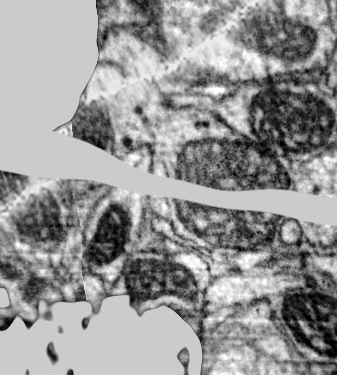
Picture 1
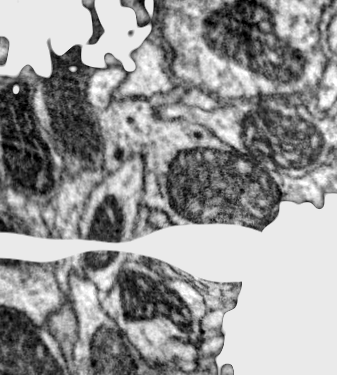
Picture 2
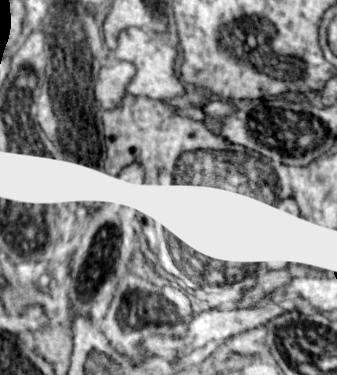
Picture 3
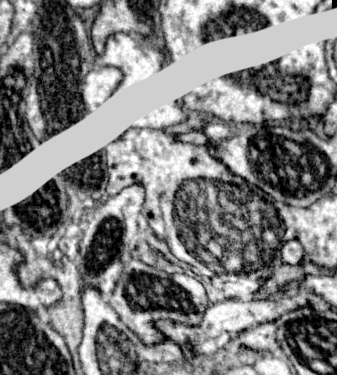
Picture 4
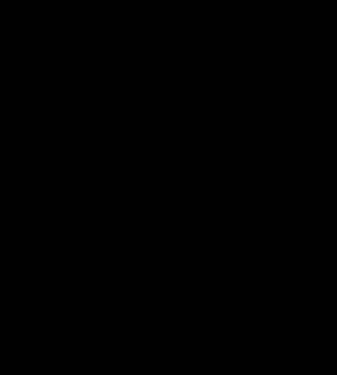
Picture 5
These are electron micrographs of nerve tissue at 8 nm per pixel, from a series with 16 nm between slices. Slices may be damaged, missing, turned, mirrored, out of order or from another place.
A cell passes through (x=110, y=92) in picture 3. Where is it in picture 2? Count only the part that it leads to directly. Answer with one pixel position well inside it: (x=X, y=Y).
(x=103, y=84)

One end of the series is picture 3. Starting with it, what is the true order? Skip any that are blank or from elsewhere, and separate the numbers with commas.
3, 4, 1, 2

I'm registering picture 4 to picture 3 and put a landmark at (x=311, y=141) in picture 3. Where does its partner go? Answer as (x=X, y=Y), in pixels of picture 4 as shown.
(x=313, y=180)

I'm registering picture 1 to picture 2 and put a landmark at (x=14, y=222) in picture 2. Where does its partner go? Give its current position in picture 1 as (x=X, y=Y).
(x=21, y=263)

